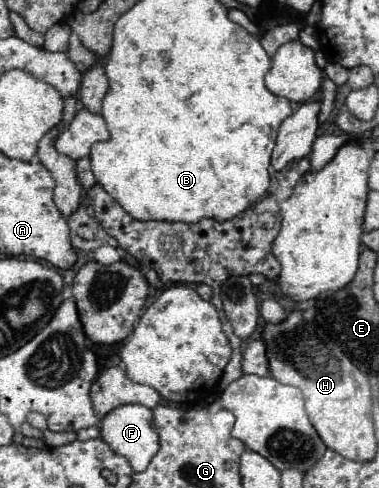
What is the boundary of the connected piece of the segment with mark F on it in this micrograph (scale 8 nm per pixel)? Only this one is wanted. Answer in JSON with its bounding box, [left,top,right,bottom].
[101,405,159,471]

